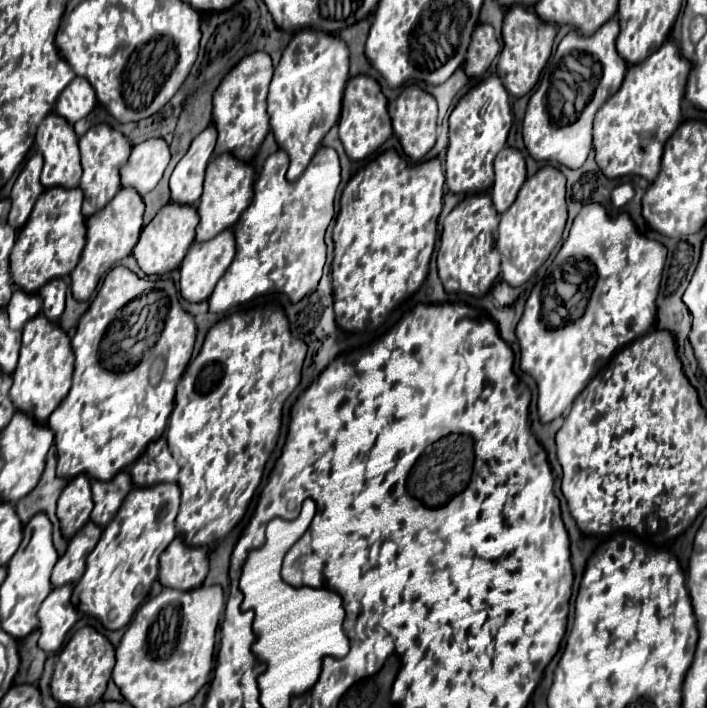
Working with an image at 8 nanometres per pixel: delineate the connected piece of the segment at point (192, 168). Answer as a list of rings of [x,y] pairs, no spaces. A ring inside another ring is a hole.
[[[211,123],[201,131],[171,175],[171,199],[181,205],[195,205],[203,193],[205,167],[217,143],[217,129]]]

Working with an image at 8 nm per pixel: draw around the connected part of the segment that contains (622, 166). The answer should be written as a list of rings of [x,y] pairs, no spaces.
[[[665,41],[657,53],[627,69],[621,89],[597,111],[593,125],[595,161],[609,177],[639,175],[653,181],[659,173],[663,145],[681,123],[681,99],[691,63],[683,59],[673,41]]]

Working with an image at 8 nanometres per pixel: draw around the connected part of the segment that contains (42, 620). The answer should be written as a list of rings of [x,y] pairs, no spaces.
[[[67,583],[65,587],[55,587],[37,613],[41,631],[39,647],[45,653],[57,653],[63,647],[67,633],[71,631],[79,617],[69,601],[71,591],[73,591],[71,583]]]

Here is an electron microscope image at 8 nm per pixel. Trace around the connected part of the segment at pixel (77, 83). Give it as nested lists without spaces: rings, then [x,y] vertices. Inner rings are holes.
[[[75,77],[65,89],[63,93],[59,95],[57,99],[57,105],[55,105],[55,111],[57,115],[61,115],[67,123],[77,123],[79,119],[87,117],[93,107],[97,103],[97,97],[95,97],[95,91],[91,87],[91,83],[87,79],[81,79],[81,77]]]

